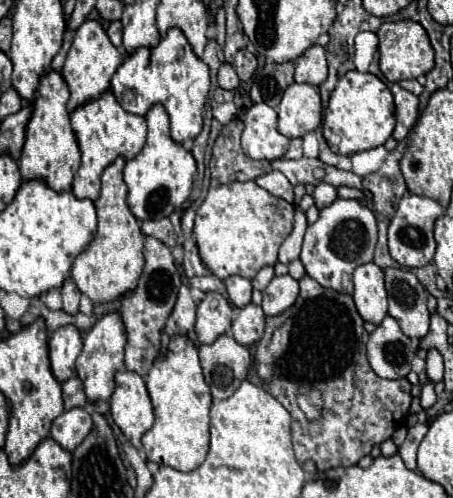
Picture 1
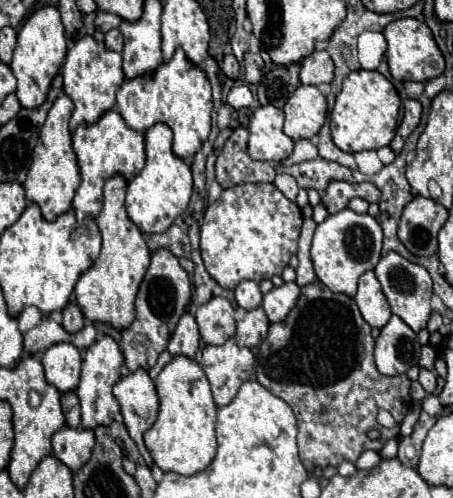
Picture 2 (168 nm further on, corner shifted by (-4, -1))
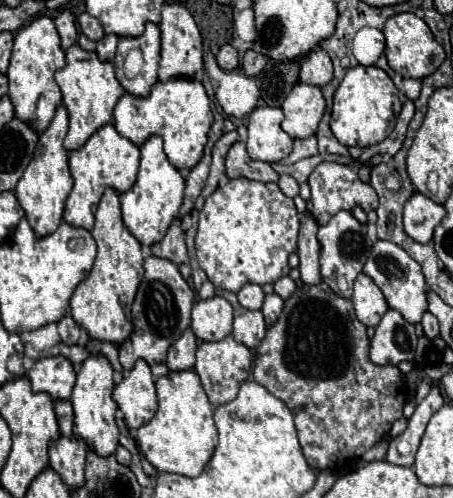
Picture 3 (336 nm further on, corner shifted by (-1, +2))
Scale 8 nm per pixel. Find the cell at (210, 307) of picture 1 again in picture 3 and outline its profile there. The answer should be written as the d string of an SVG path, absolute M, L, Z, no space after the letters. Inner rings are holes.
M222 296L198 300L192 308L192 330L200 340L216 342L232 332L232 318L234 310Z

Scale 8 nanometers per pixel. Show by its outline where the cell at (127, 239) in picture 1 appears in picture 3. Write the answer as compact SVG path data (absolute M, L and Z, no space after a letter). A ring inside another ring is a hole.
M106 188L104 196L100 198L92 236L98 244L98 256L88 278L74 290L70 300L70 316L76 320L76 324L80 324L80 328L88 332L90 338L120 346L132 332L130 306L144 278L144 256L140 242L122 224L120 198L112 188Z

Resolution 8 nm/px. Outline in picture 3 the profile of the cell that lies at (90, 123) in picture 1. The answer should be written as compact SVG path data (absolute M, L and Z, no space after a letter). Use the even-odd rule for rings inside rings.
M114 124L102 126L98 132L90 136L84 148L70 152L70 174L74 180L74 188L66 200L64 208L64 222L76 228L92 230L94 226L94 212L106 188L114 188L118 194L132 188L138 174L138 160L140 148L134 146L128 138L120 136Z

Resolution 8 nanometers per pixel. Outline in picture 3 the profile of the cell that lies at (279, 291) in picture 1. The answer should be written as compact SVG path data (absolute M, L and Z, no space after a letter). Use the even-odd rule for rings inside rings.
M268 294L266 296L264 306L262 306L262 314L264 314L266 326L272 326L278 320L278 316L282 312L282 306L284 306L284 300L278 294Z

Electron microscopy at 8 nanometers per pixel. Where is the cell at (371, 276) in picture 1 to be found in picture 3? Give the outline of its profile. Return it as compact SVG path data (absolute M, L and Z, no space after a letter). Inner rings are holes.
M360 274L354 282L354 296L352 296L356 316L366 326L376 326L380 318L386 314L388 304L384 300L384 294L380 288L368 278L366 274Z

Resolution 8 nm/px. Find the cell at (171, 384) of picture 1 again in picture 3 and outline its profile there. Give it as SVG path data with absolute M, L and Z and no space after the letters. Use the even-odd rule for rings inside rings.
M194 370L184 372L170 372L156 380L156 392L158 392L158 410L154 418L138 428L138 448L146 456L146 460L158 470L158 472L174 472L184 476L198 476L208 460L214 454L218 432L214 426L214 406L208 402L208 396L200 384L200 378Z

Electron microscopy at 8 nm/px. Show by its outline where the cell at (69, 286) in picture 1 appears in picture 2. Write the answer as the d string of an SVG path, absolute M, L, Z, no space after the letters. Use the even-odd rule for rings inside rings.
M69 301L67 307L63 309L63 327L69 331L69 333L75 333L79 329L83 329L85 325L85 317L81 313L81 309L77 307L75 301Z

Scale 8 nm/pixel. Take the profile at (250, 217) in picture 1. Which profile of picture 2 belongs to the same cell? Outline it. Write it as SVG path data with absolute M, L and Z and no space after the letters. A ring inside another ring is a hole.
M245 183L225 189L219 199L209 203L200 226L199 248L207 273L225 289L235 289L243 279L259 283L273 275L281 275L291 255L297 251L301 223L303 217L297 203L289 201L273 183Z

